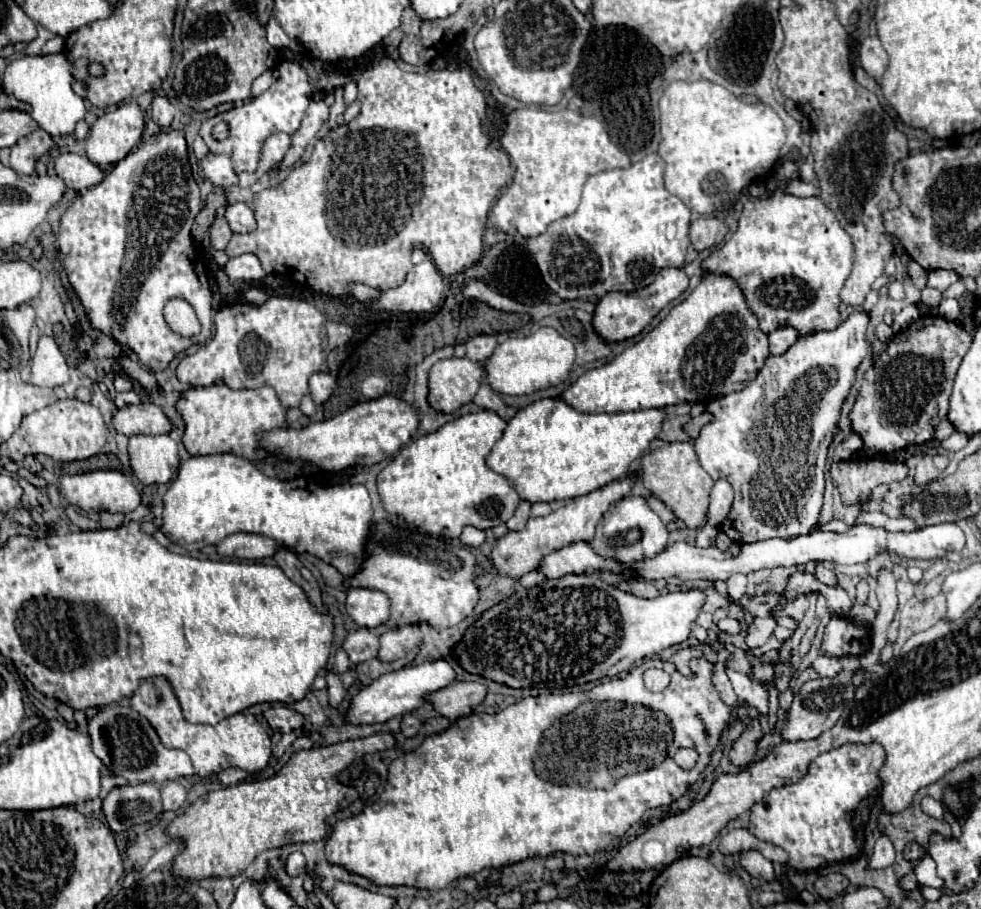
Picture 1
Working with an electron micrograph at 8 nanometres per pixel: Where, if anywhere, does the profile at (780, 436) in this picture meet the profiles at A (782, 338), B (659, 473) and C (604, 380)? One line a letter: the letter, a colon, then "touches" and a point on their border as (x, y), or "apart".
A: touches (786, 350)
B: touches (700, 464)
C: touches (744, 386)

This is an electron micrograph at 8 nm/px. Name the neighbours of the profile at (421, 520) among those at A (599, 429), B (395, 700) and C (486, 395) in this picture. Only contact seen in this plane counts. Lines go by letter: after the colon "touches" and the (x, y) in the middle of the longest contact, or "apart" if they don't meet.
A: touches (498, 472)
B: apart
C: touches (495, 412)

